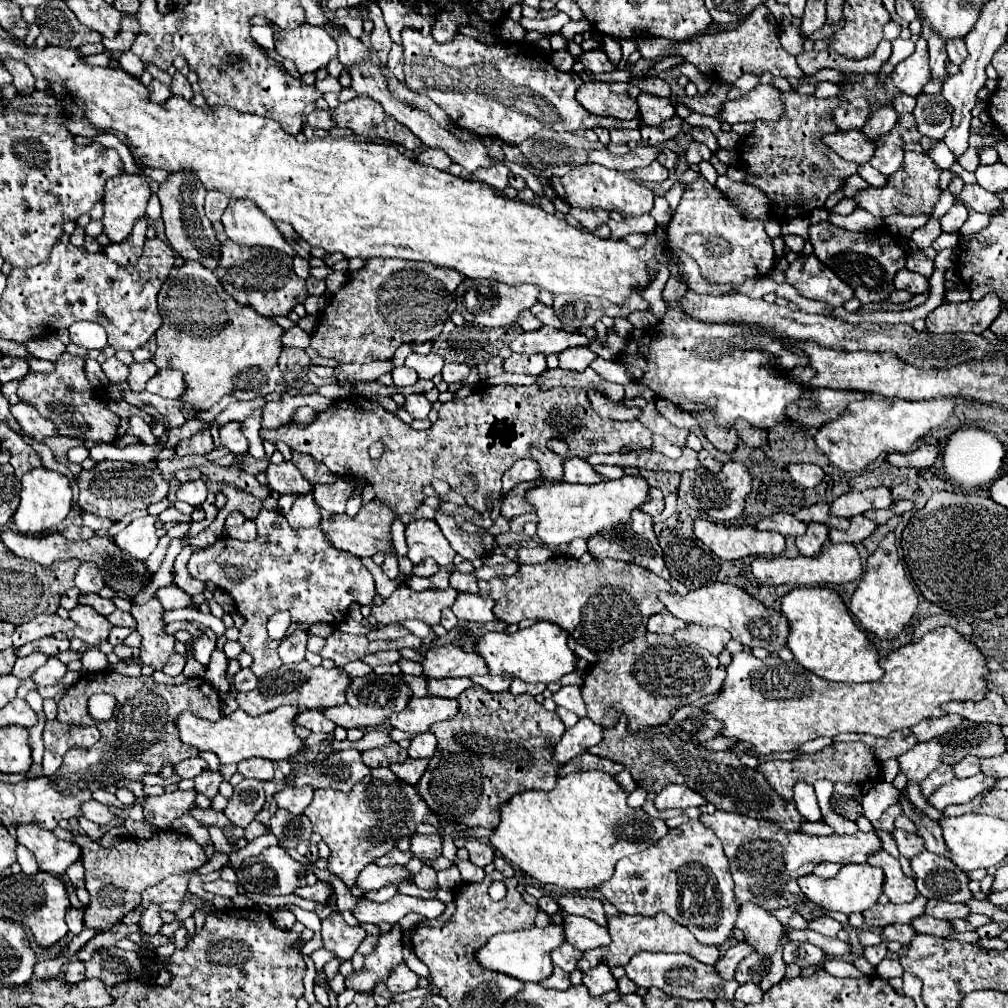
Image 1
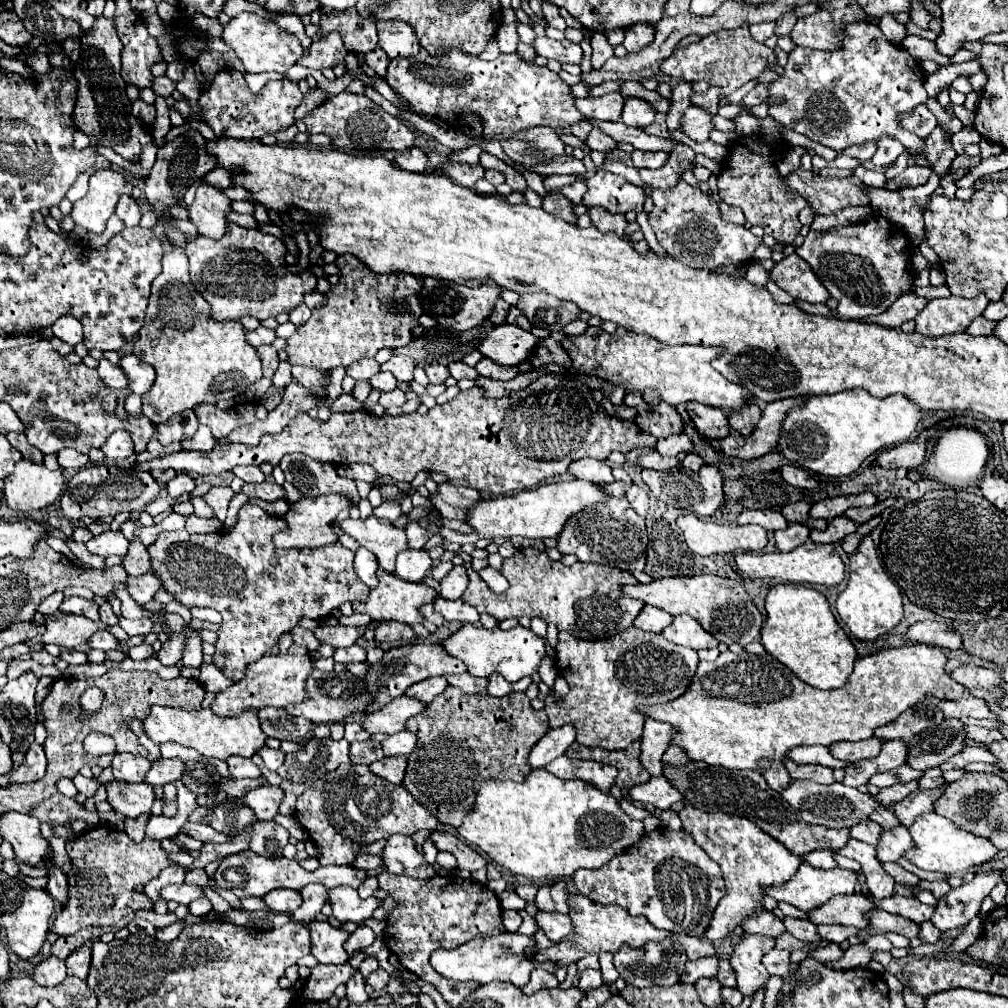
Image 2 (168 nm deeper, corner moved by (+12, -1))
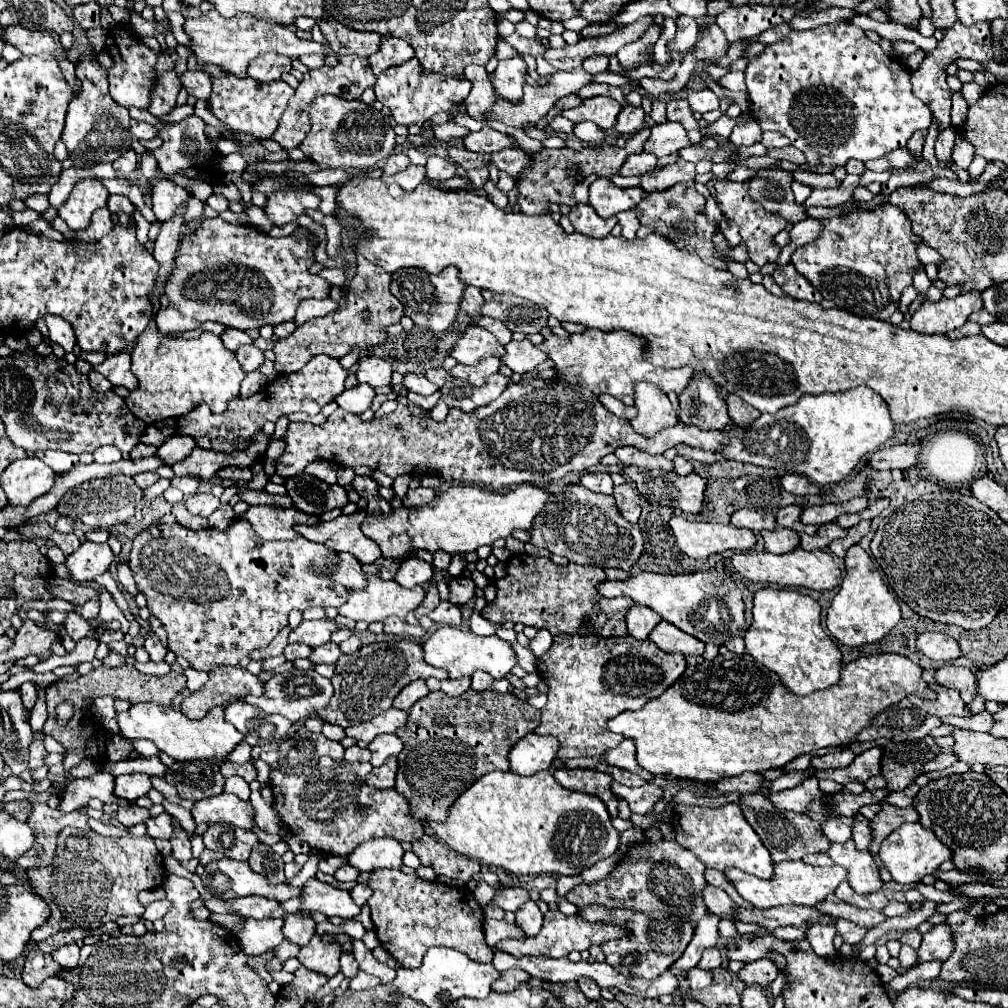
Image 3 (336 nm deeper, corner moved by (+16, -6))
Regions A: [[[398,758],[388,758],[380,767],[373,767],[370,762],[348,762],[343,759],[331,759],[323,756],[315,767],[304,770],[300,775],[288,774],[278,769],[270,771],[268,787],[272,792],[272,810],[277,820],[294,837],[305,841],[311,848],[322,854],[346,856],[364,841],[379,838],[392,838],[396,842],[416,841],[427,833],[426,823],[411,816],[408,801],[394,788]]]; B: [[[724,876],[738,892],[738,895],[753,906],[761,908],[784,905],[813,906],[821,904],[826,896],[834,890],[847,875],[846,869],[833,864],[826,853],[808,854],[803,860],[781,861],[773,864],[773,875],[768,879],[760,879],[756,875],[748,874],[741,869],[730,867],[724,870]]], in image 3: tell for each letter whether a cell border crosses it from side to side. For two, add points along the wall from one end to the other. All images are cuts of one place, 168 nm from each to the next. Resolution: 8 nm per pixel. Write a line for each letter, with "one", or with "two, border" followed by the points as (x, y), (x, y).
A: two, border (373, 768), (367, 773), (365, 780), (375, 788), (393, 788)
B: two, border (803, 861), (820, 866), (833, 865)

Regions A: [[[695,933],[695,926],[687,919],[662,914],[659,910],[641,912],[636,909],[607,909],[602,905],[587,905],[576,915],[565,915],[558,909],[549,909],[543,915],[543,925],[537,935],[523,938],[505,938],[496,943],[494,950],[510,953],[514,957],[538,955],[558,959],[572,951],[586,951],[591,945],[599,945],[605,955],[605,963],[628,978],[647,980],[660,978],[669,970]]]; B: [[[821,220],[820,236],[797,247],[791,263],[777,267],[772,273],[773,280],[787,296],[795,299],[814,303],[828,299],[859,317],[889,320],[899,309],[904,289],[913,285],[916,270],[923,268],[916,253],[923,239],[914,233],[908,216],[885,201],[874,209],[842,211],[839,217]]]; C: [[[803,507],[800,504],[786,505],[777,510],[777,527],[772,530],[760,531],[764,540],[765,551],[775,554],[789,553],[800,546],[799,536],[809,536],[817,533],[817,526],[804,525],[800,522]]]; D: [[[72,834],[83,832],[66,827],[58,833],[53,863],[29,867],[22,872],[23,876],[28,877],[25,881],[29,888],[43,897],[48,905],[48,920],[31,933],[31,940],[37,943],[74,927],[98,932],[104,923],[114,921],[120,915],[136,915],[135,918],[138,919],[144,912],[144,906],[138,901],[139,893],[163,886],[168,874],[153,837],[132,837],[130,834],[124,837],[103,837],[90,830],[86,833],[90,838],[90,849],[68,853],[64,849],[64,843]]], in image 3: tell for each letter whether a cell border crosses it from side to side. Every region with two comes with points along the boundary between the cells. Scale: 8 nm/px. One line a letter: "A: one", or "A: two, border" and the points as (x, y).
A: two, border (577, 913), (588, 921), (614, 924), (626, 931), (623, 936), (605, 941), (601, 946)
B: two, border (791, 263), (808, 281), (823, 298)
C: two, border (777, 526), (786, 526), (800, 534)
D: one

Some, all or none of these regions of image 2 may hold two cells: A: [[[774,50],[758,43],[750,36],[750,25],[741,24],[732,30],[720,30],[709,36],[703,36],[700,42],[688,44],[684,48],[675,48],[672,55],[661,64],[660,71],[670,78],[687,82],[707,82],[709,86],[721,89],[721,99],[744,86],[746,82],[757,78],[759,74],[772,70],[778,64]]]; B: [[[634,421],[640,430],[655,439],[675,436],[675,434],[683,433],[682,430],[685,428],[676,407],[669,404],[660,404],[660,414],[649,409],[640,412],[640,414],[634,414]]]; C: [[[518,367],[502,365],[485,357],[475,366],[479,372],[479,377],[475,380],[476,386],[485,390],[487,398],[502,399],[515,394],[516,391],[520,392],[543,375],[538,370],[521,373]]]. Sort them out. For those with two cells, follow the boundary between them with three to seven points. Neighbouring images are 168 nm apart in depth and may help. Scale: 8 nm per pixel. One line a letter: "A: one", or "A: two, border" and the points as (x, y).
A: one
B: one
C: two, border (521, 373), (504, 380), (479, 376)

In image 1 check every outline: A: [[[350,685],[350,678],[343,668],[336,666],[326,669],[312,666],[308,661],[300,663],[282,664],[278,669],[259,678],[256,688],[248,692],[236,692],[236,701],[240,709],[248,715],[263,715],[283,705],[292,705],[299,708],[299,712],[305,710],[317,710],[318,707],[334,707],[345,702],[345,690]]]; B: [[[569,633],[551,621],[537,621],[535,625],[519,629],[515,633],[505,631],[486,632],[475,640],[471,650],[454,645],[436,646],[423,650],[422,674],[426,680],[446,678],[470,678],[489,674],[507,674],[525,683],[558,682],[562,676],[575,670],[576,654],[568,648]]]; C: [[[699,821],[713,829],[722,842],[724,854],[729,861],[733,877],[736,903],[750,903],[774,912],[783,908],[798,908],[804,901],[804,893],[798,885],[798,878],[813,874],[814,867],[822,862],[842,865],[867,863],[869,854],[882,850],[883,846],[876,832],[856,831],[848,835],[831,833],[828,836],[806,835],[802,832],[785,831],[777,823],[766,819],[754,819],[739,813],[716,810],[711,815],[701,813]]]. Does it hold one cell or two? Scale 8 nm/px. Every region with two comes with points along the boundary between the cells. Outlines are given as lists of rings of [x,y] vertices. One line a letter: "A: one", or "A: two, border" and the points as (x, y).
A: one
B: two, border (472, 648), (484, 661), (489, 673)
C: one

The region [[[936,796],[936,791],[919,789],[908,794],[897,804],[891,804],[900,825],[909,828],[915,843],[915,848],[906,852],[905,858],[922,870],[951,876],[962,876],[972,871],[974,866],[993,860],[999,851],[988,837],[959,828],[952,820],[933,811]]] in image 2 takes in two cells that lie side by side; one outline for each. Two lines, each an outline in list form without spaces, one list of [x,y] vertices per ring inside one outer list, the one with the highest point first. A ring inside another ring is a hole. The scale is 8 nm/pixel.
[[[919,789],[908,794],[906,798],[901,799],[897,804],[891,804],[900,825],[910,829],[918,816],[933,812],[936,796],[936,791]]]
[[[935,811],[918,816],[914,824],[910,826],[909,832],[914,840],[915,848],[906,852],[905,858],[918,868],[930,872],[962,876],[972,871],[974,866],[990,862],[999,853],[988,837],[959,828],[957,824],[952,823],[952,820],[948,820]]]

